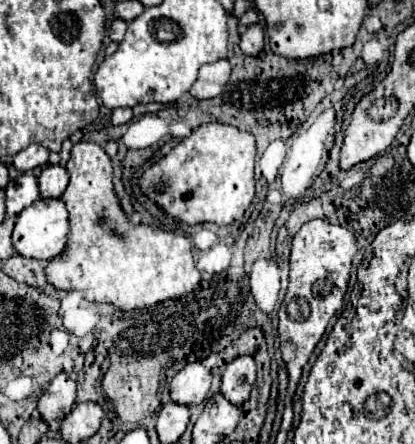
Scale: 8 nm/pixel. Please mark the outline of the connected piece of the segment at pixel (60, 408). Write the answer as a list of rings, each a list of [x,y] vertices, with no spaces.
[[[58,374],[38,400],[38,412],[44,422],[60,420],[74,408],[74,400],[76,400],[76,382],[70,380],[66,374]]]

